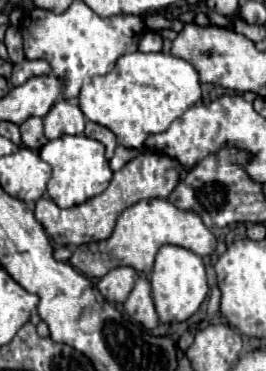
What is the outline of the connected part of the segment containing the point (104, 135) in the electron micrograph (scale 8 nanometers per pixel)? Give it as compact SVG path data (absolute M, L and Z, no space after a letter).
M88 121L84 135L86 135L86 137L92 137L92 139L96 139L96 141L100 141L100 143L104 143L104 147L106 147L106 159L110 159L110 157L114 155L116 135L114 135L110 129L106 129L106 127L98 125L98 123L90 123L90 121Z

